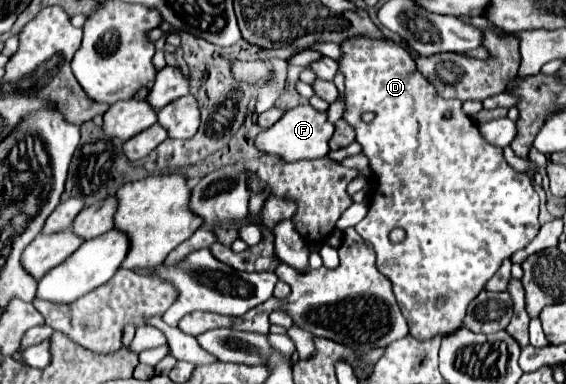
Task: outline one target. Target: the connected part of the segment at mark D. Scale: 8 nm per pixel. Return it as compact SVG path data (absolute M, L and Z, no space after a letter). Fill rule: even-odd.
M356 38L356 40L346 40L346 44L340 46L342 48L342 58L338 60L340 64L340 72L344 72L346 78L346 90L344 90L344 102L346 102L346 110L344 110L344 120L356 130L356 140L362 144L362 152L368 156L370 160L370 170L374 172L376 180L374 182L374 192L370 196L370 212L366 214L366 218L356 226L358 234L368 240L374 250L376 250L376 264L378 268L392 280L392 288L394 288L394 296L398 300L398 306L408 322L410 334L426 340L434 334L450 334L456 328L462 326L462 320L466 316L466 306L470 304L470 300L474 300L474 296L478 296L478 292L484 290L484 284L490 280L490 276L496 274L496 270L500 268L504 258L510 258L516 250L524 248L530 244L530 240L538 234L540 224L538 224L538 212L540 212L540 196L534 190L532 178L526 172L516 172L512 166L508 166L508 162L502 156L502 148L488 144L486 140L482 140L476 122L472 122L464 112L462 112L462 102L460 100L444 100L442 96L436 94L434 86L416 70L414 60L408 56L408 52L404 48L400 48L396 42L390 40L366 40L366 38ZM364 112L374 112L376 118L374 122L366 124L362 120ZM394 228L404 228L406 230L406 238L398 244L390 242L388 234Z

